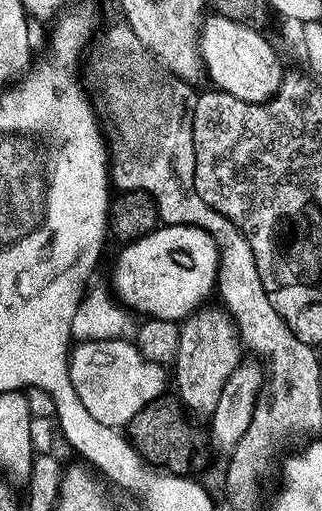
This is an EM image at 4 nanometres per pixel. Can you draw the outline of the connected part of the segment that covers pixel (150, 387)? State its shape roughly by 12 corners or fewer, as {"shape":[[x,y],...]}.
{"shape":[[127,337],[76,342],[68,375],[98,424],[127,427],[165,367]]}

